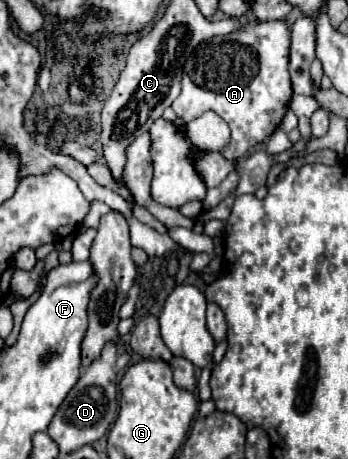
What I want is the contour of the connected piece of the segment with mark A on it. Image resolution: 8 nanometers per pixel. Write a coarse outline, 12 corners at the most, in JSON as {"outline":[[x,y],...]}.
{"outline":[[244,22],[196,46],[172,102],[216,112],[234,162],[292,98],[288,26]]}

